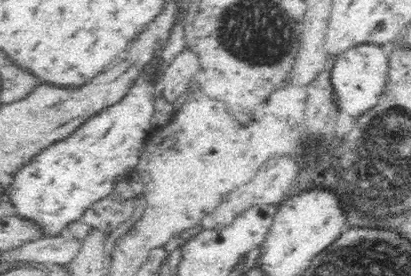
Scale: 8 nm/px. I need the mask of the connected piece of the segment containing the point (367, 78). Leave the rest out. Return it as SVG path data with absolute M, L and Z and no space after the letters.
M362 43L342 51L331 67L331 81L333 87L333 101L337 107L353 118L374 108L379 103L385 90L389 73L388 48L382 49L373 43Z

